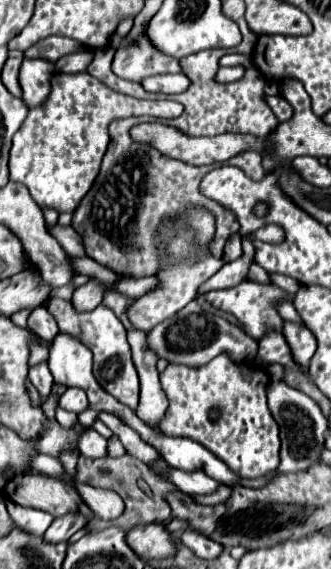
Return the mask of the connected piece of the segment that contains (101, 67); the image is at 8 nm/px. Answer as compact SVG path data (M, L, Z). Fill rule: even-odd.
M109 46L97 50L97 52L93 54L93 62L89 64L87 72L93 74L95 78L99 78L99 80L101 80L103 84L107 84L109 88L115 90L115 82L125 82L125 80L121 80L119 76L115 76L115 74L111 72L111 60L113 60L113 54L115 54L115 50L109 48Z

